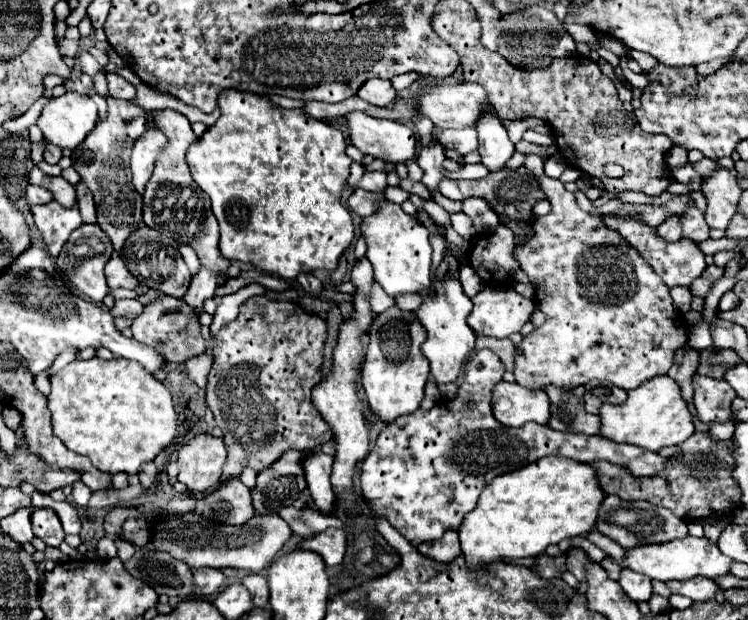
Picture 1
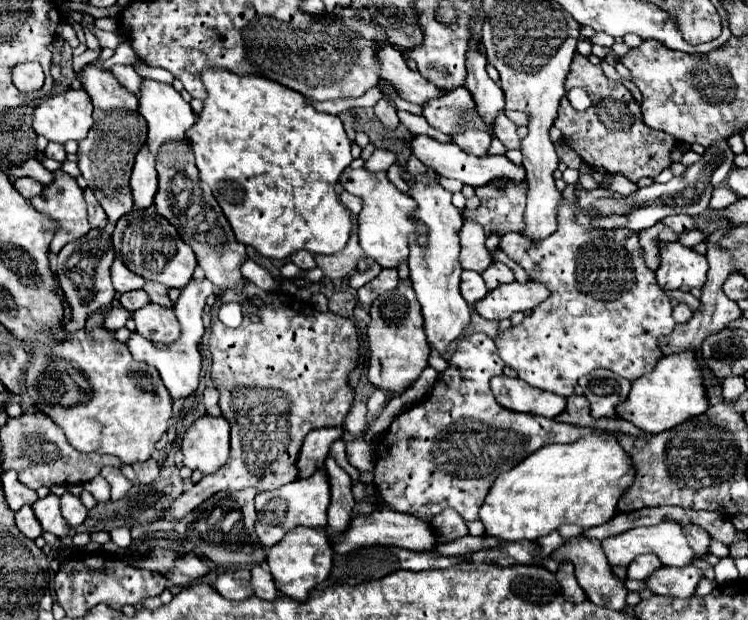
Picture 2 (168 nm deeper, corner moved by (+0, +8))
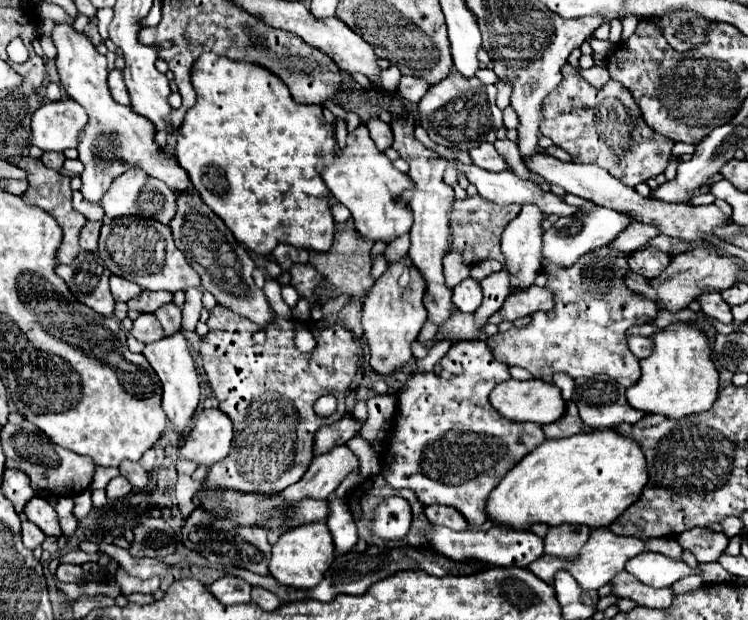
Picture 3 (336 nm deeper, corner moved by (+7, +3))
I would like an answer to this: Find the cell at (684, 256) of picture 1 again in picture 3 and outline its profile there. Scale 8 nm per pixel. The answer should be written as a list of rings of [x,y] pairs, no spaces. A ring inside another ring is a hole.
[[[714,291],[714,293],[704,293],[704,295],[698,297],[698,301],[700,301],[700,305],[702,305],[702,311],[704,311],[708,317],[712,317],[712,319],[716,319],[716,321],[720,321],[720,323],[732,323],[730,305],[722,299],[722,295],[720,295],[718,291]]]

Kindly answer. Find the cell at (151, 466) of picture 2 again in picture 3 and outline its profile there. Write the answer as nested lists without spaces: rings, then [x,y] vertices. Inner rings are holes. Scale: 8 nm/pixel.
[[[124,459],[124,461],[118,465],[118,471],[120,471],[120,475],[124,475],[134,487],[146,487],[146,483],[148,483],[148,473],[142,469],[140,463],[126,461],[126,459]]]

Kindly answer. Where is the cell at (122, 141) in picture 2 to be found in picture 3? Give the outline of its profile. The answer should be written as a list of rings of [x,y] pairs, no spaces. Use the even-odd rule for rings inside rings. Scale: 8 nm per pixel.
[[[54,23],[52,41],[58,51],[56,69],[62,87],[90,115],[90,121],[82,129],[78,141],[78,159],[86,167],[80,175],[84,183],[82,195],[86,197],[86,201],[100,203],[102,195],[110,189],[112,181],[126,169],[138,164],[148,175],[166,183],[174,193],[190,191],[192,183],[188,179],[188,173],[178,165],[178,161],[172,155],[166,155],[166,151],[158,149],[158,143],[154,143],[154,123],[150,123],[150,119],[142,119],[142,115],[134,115],[130,107],[118,105],[112,99],[106,83],[106,57],[96,51],[90,39],[84,33],[78,33],[70,23]]]

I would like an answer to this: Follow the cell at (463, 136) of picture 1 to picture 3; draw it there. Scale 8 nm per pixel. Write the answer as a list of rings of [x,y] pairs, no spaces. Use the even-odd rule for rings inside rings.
[[[480,143],[478,147],[470,149],[468,153],[470,153],[472,161],[474,161],[478,167],[486,169],[486,171],[510,171],[510,169],[512,169],[512,167],[498,155],[498,151],[494,149],[492,143]]]

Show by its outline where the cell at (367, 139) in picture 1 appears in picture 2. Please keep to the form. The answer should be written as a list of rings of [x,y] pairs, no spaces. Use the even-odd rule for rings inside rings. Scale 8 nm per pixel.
[[[417,134],[413,136],[413,146],[409,146],[409,150],[413,152],[413,156],[417,156],[425,166],[433,168],[439,176],[445,178],[455,178],[461,180],[463,184],[469,186],[483,186],[495,178],[509,178],[513,182],[521,182],[525,178],[525,168],[517,166],[513,162],[509,162],[505,156],[473,156],[473,154],[465,154],[457,144],[449,142],[449,144],[441,144],[437,140],[433,140],[431,136],[423,136]]]

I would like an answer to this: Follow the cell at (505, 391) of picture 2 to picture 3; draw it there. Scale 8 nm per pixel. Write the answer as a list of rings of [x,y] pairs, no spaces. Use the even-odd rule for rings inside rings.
[[[508,379],[508,381],[502,381],[490,393],[490,403],[506,419],[512,419],[512,421],[534,421],[538,425],[554,423],[558,417],[562,417],[562,413],[566,409],[566,401],[562,399],[560,389],[554,383],[546,383],[542,379],[530,379],[530,381]]]

